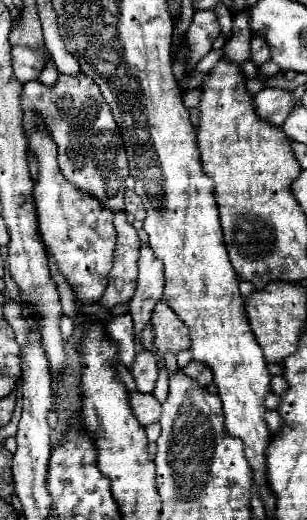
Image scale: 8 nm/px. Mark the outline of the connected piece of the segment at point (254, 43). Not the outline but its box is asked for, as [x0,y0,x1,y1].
[251,35,269,67]

